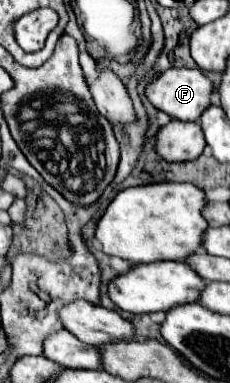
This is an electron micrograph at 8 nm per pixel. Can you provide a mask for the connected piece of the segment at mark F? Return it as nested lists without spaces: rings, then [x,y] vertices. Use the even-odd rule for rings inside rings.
[[[169,68],[169,70],[153,76],[153,80],[145,88],[145,96],[157,110],[163,110],[165,114],[169,114],[175,120],[197,122],[197,118],[201,116],[201,110],[205,110],[205,106],[209,106],[211,90],[213,90],[213,84],[201,70]]]

